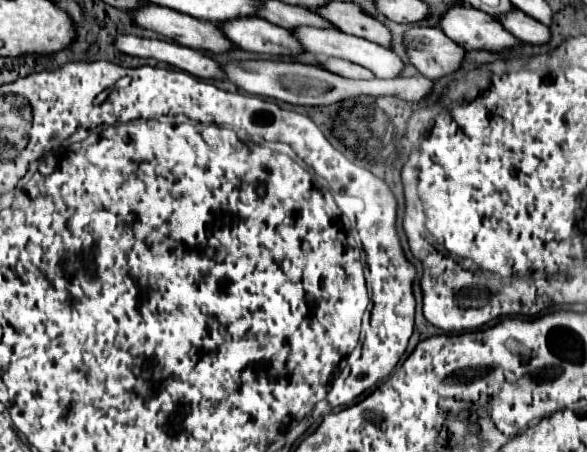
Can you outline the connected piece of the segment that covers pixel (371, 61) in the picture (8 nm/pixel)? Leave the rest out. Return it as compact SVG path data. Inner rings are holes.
M303 27L303 29L295 29L295 37L305 45L307 53L311 55L311 59L317 61L325 61L329 57L337 57L337 59L345 59L351 63L357 63L361 67L367 67L369 71L375 73L375 77L379 79L395 79L403 73L405 63L401 61L401 57L397 57L391 49L379 47L367 39L361 37L351 37L339 29L315 29L315 27Z

